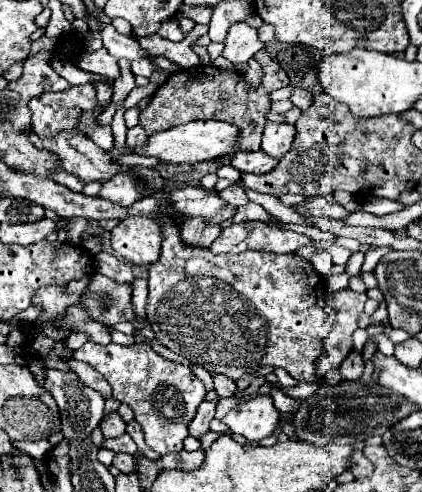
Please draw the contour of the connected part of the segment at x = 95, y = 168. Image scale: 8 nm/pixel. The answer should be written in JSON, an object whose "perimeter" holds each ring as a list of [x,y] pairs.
{"perimeter":[[[28,126],[28,128],[24,128],[24,134],[30,138],[32,144],[36,144],[38,150],[48,150],[48,152],[56,154],[58,160],[60,160],[60,164],[62,164],[62,170],[66,170],[68,174],[78,176],[84,184],[106,182],[106,180],[112,180],[112,176],[116,176],[116,174],[122,172],[122,166],[116,162],[116,158],[108,150],[102,150],[100,146],[96,146],[90,138],[86,138],[84,134],[80,134],[78,130],[76,132],[58,132],[54,138],[40,138]]]}

